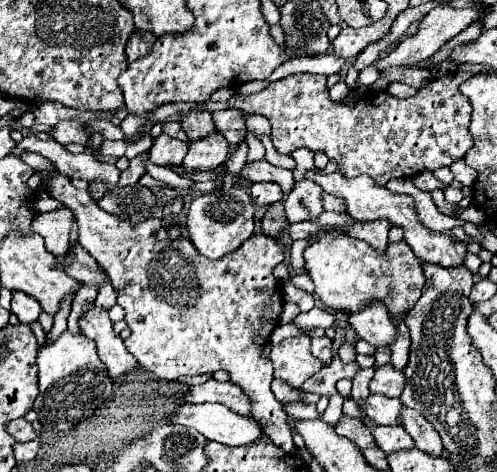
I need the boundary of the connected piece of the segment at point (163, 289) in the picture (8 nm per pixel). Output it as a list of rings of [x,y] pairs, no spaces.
[[[56,173],[48,185],[48,193],[64,203],[64,207],[72,209],[78,221],[80,245],[106,269],[112,287],[118,293],[118,305],[126,311],[126,323],[130,327],[130,337],[124,339],[126,349],[136,357],[136,361],[158,379],[178,379],[178,377],[194,377],[202,373],[214,373],[224,369],[230,373],[230,379],[236,385],[242,385],[250,399],[254,401],[252,417],[264,427],[264,433],[270,437],[274,445],[278,445],[284,453],[296,455],[296,445],[286,423],[286,411],[280,401],[276,401],[270,381],[272,381],[272,365],[270,359],[262,357],[262,347],[268,343],[272,329],[278,323],[284,299],[282,287],[272,275],[272,269],[284,261],[282,245],[278,245],[272,237],[254,235],[240,249],[220,257],[208,259],[198,249],[194,249],[188,237],[170,239],[164,233],[162,221],[150,217],[142,223],[132,225],[128,219],[118,219],[102,211],[90,197],[88,191],[76,189],[68,177]]]

